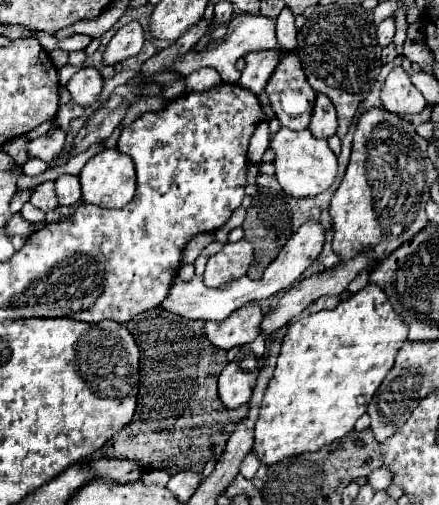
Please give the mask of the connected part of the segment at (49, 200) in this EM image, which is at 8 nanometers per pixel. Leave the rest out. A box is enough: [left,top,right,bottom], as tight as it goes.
[31,181,57,211]

